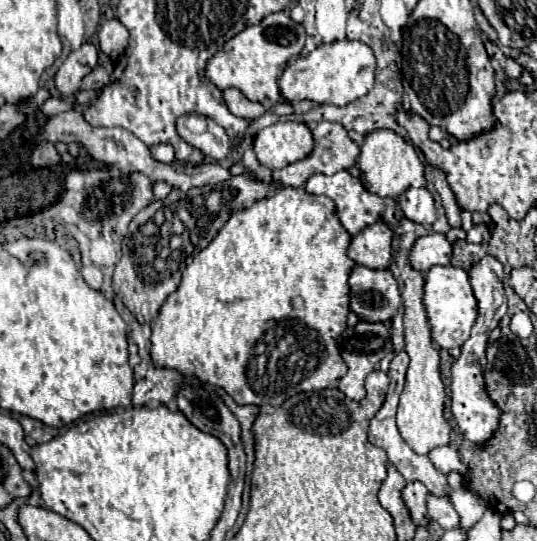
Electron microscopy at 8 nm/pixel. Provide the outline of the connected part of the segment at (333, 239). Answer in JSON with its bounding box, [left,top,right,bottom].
[150,188,356,406]

